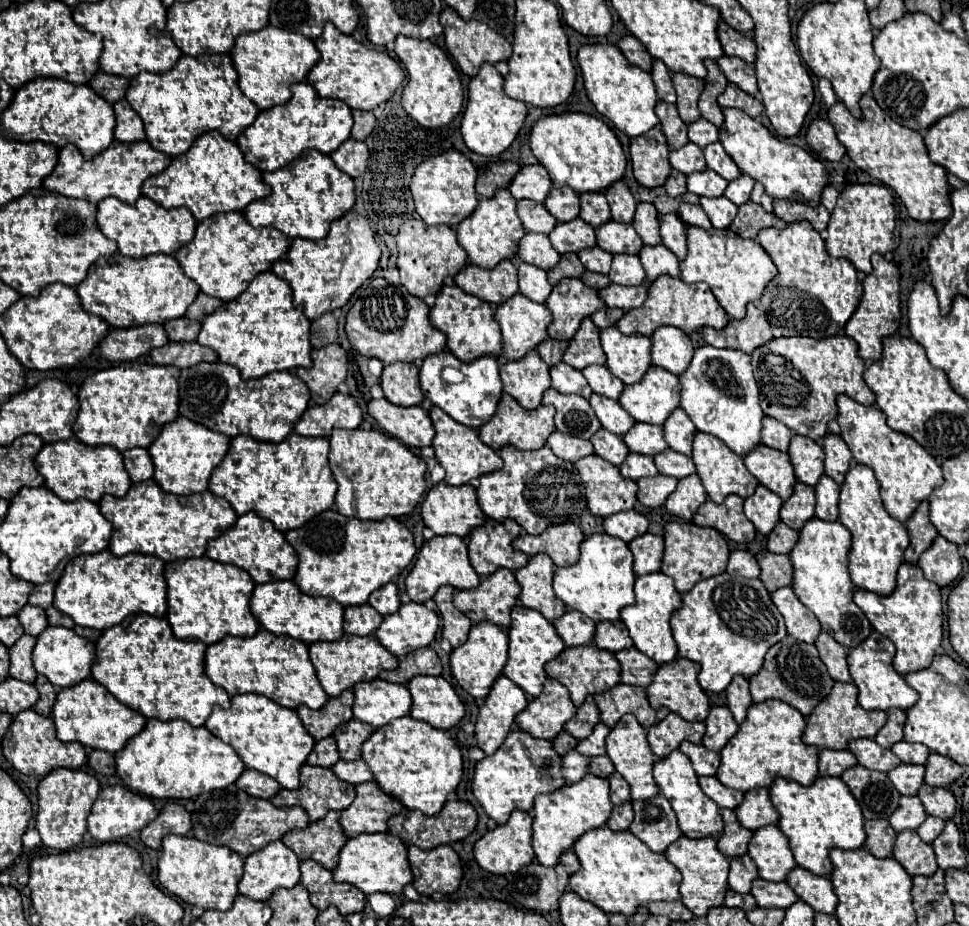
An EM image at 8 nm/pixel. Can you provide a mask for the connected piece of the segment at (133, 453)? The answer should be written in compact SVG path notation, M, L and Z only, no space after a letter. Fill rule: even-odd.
M141 447L127 449L127 453L123 453L123 463L125 463L125 469L131 475L133 483L151 479L153 465L151 465L151 457L149 457L147 449L141 449Z

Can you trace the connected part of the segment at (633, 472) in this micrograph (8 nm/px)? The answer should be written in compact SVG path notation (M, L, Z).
M629 453L627 459L619 465L619 471L623 477L627 479L641 479L641 477L653 477L657 475L655 463L649 455L641 455L641 453Z

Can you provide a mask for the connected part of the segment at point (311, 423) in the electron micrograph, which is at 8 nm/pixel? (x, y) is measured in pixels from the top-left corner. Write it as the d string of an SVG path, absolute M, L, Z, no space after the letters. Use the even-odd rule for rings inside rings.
M337 391L325 405L307 407L293 431L307 437L329 437L331 429L357 429L361 419L361 409L355 399Z

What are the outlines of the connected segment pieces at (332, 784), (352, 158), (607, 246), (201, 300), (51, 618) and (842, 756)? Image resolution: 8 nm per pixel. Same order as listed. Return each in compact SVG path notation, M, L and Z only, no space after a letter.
M301 767L301 787L281 789L271 803L277 807L299 805L307 811L311 821L323 819L327 811L343 811L353 803L355 789L351 783L337 779L327 767Z
M347 139L339 149L335 149L331 153L331 159L335 161L335 165L347 173L349 177L359 177L363 175L365 167L367 167L367 159L369 159L369 151L365 147L363 141L355 141L355 139Z
M611 219L605 225L599 225L595 233L597 233L597 247L613 255L615 253L637 253L643 247L641 237L629 223L617 223Z
M199 293L199 297L195 297L195 301L189 305L185 317L187 317L187 319L197 319L197 321L201 321L203 317L207 317L207 313L213 313L215 309L219 309L221 303L223 303L223 301L219 301L219 299L215 299L215 297L209 297L209 295L205 295L205 293Z
M49 607L45 613L47 613L49 625L61 625L61 627L73 627L75 625L67 615L63 615L61 611L57 611L55 607Z
M821 749L819 751L819 775L825 777L841 777L841 773L849 767L857 765L855 755L849 749Z

